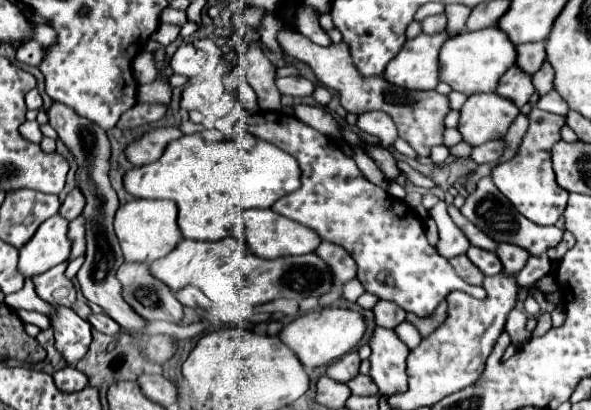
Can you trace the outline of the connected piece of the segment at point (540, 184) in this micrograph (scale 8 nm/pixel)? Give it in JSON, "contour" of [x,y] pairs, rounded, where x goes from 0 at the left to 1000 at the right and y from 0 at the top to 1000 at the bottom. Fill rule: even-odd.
{"contour":[[[902,261],[902,271],[895,280],[898,280],[898,305],[895,305],[888,334],[882,339],[882,354],[878,354],[871,383],[865,383],[854,398],[838,402],[831,412],[831,437],[834,437],[838,456],[848,461],[848,471],[868,495],[868,505],[885,529],[892,529],[895,539],[912,544],[912,549],[936,549],[956,515],[959,480],[963,480],[963,471],[942,451],[932,402],[926,402],[926,398],[932,398],[932,359],[949,339],[946,315],[956,305],[956,285],[915,271],[909,261]]]}

